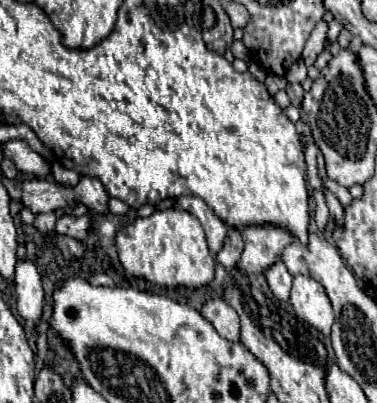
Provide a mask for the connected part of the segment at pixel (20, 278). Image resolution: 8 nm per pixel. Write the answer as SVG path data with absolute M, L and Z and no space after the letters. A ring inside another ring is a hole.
M18 261L16 265L16 295L18 295L18 315L24 319L26 327L34 331L34 327L42 319L44 309L44 289L42 277L34 265L34 261Z

